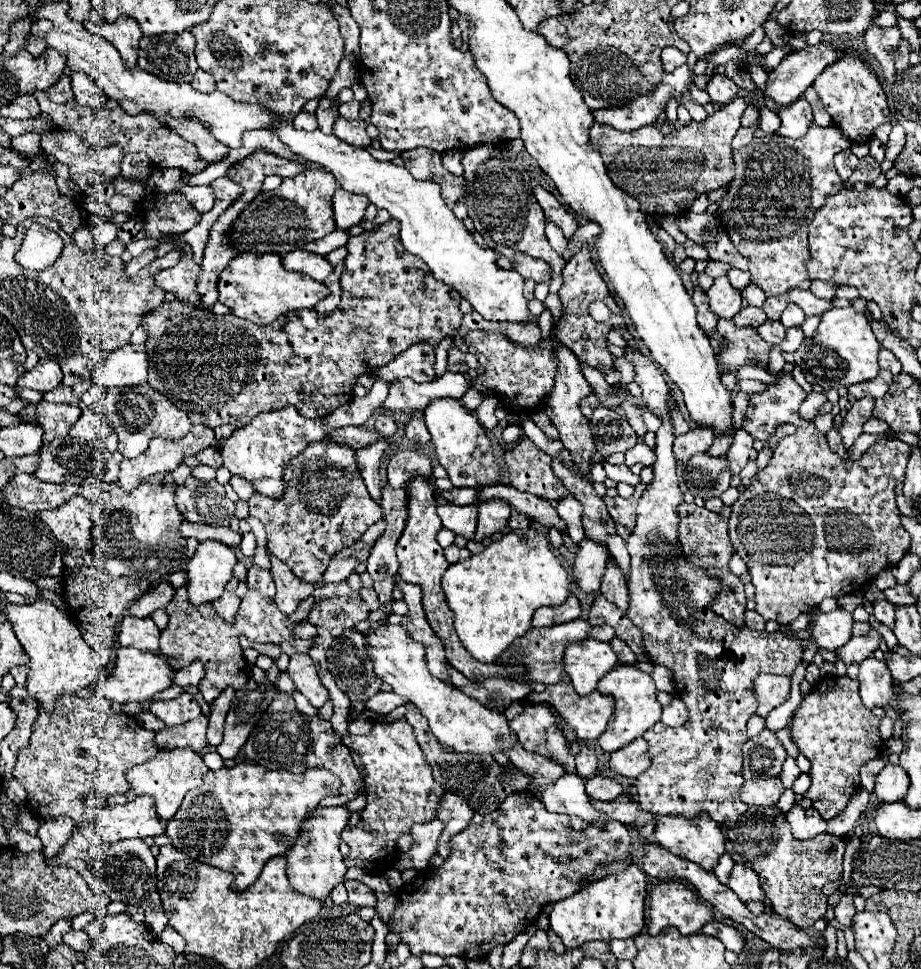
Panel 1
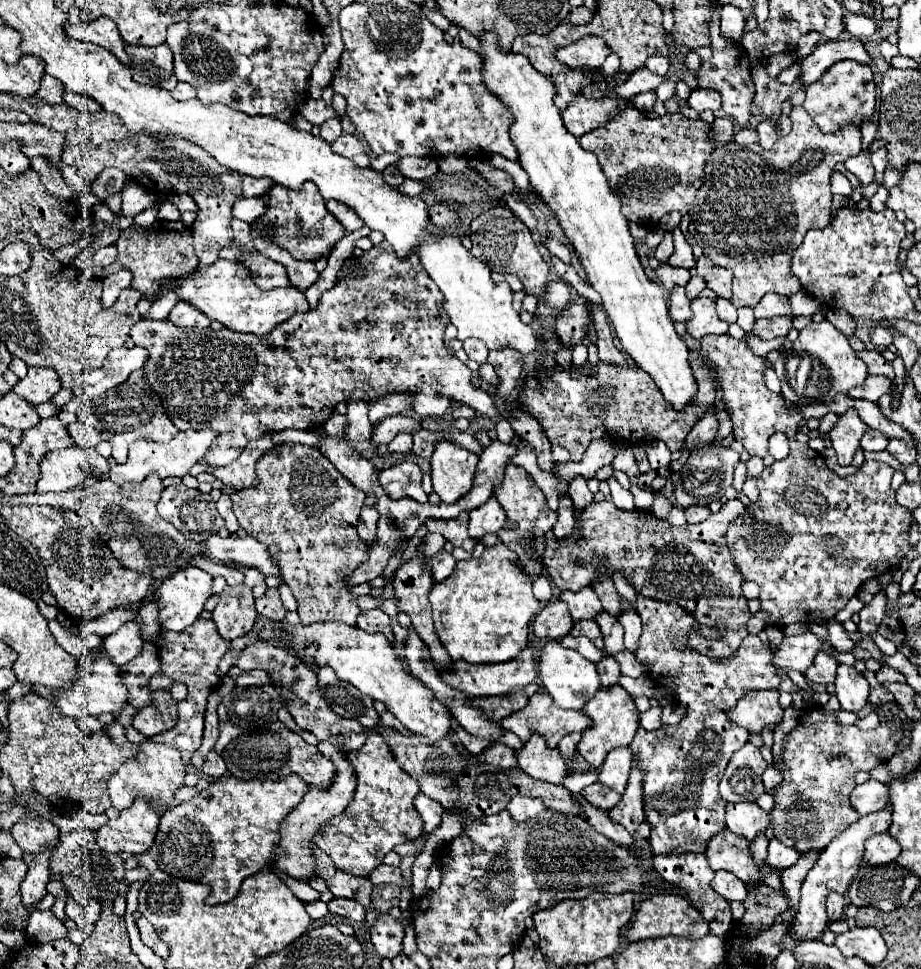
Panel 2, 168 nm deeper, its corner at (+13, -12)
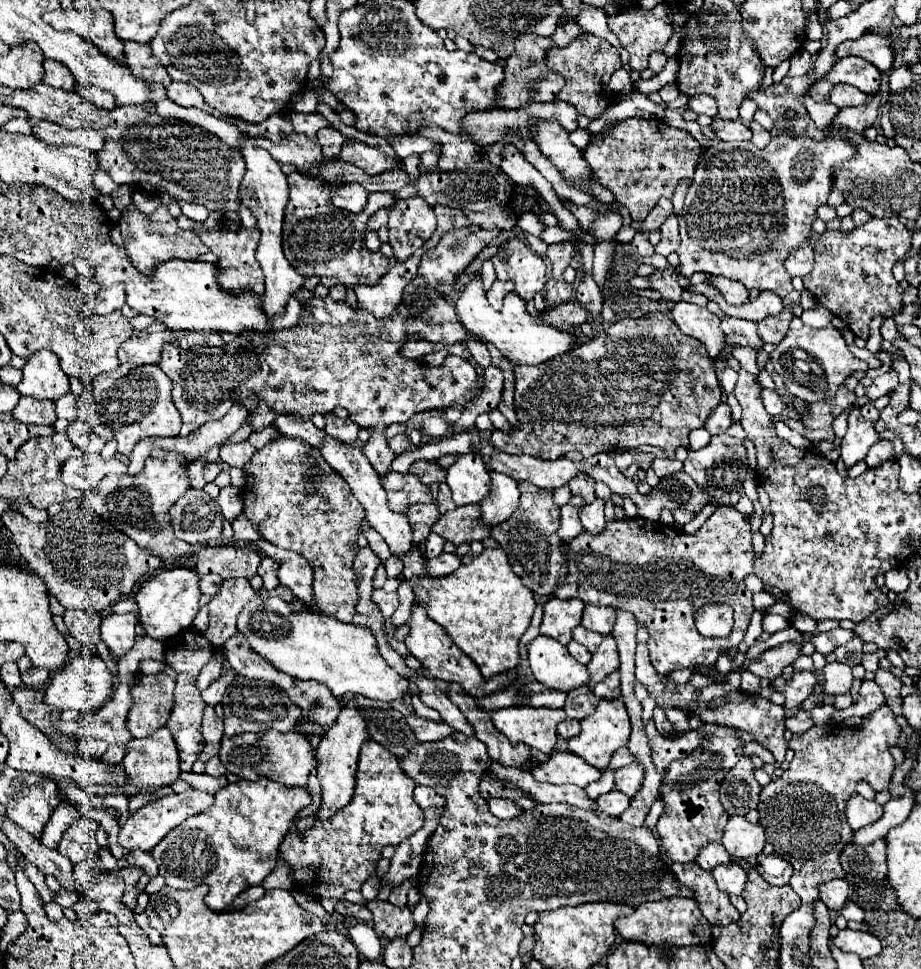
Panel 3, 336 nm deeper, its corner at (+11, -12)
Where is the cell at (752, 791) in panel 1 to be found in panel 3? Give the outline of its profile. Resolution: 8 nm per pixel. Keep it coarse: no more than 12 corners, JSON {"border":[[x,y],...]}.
{"border":[[733,816],[725,826],[723,846],[733,860],[763,852],[759,824]]}

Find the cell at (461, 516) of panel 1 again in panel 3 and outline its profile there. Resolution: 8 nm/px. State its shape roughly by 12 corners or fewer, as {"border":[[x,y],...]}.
{"border":[[479,506],[445,512],[433,532],[455,546],[473,540]]}

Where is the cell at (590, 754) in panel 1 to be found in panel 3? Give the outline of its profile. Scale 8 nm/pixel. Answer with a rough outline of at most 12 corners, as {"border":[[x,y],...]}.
{"border":[[565,718],[557,732],[567,740],[581,732],[579,720]]}

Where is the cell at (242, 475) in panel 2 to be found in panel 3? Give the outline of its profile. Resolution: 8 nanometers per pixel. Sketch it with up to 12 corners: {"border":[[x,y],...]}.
{"border":[[225,442],[219,458],[243,470],[255,448],[249,442]]}

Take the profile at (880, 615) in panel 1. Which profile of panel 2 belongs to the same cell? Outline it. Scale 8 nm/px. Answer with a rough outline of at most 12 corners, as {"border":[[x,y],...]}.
{"border":[[873,632],[871,638],[883,654],[895,654],[897,648],[883,634]]}

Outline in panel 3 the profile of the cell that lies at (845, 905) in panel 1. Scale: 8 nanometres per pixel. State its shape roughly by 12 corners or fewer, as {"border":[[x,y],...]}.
{"border":[[845,880],[819,884],[819,900],[841,910],[849,900]]}

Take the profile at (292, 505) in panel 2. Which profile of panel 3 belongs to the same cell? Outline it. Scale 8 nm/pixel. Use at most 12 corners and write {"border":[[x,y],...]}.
{"border":[[305,440],[245,468],[243,516],[313,566],[315,612],[351,622],[365,518]]}

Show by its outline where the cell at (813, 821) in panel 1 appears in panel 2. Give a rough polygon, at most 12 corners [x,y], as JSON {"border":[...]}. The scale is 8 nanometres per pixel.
{"border":[[769,840],[767,864],[789,868],[799,852],[781,840]]}

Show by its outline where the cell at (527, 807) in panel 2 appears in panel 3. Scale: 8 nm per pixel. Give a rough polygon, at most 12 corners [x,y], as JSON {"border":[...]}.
{"border":[[503,798],[487,800],[493,816],[515,818],[521,812],[515,802]]}

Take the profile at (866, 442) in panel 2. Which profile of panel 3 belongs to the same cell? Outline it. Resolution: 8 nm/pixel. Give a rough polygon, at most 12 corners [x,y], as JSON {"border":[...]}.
{"border":[[889,440],[875,444],[865,458],[869,468],[895,460]]}

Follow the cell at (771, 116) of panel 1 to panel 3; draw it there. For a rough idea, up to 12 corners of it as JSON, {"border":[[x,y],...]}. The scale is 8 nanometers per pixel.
{"border":[[715,118],[711,128],[725,142],[751,138],[740,120]]}

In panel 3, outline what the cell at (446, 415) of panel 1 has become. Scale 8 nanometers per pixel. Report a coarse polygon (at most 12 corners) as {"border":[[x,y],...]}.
{"border":[[473,452],[449,466],[457,506],[479,504],[491,492],[489,470]]}

